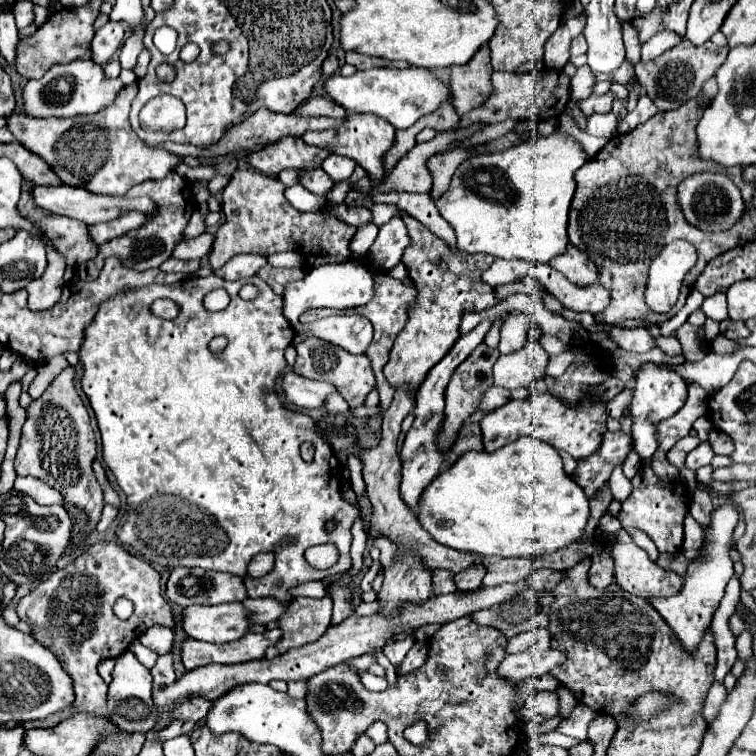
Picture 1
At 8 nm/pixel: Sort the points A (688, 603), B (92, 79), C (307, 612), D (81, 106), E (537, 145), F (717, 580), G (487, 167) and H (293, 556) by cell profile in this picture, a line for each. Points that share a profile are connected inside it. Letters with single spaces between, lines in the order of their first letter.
A F
B D
C
E G
H

